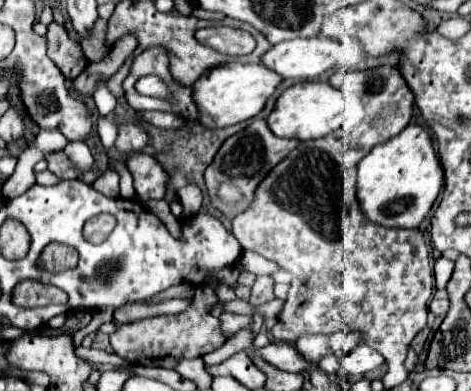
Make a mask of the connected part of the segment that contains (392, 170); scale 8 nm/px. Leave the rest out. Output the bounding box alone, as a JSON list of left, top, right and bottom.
[356,124,444,228]

